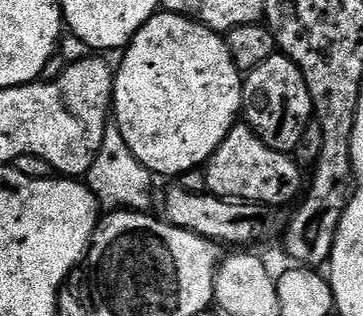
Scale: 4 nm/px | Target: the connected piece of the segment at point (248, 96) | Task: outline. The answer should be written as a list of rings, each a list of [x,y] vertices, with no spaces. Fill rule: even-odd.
[[[276,55],[245,74],[241,116],[250,130],[272,147],[272,151],[293,154],[296,143],[300,143],[300,138],[304,136],[304,127],[314,120],[312,95],[308,95],[308,83],[304,83],[300,67],[292,63],[292,59]]]

